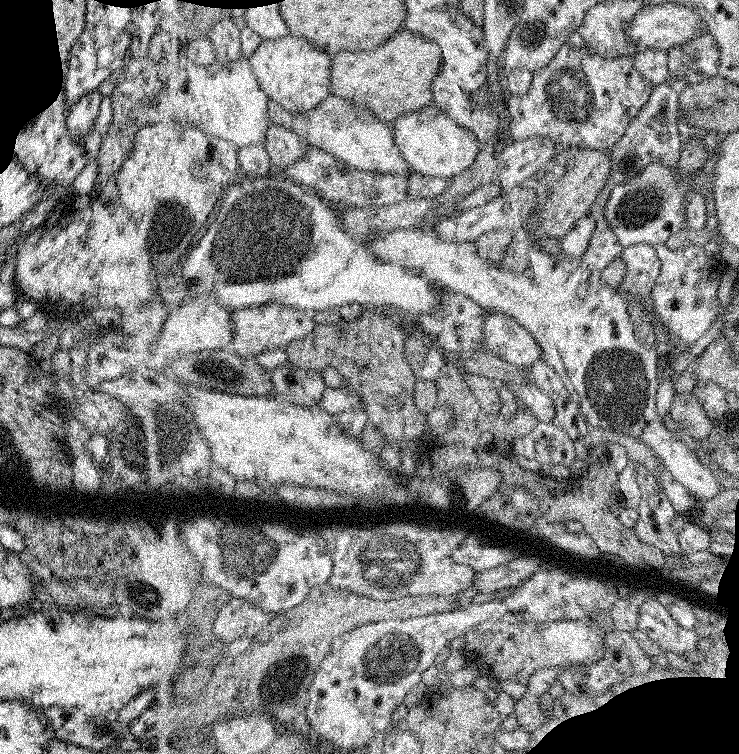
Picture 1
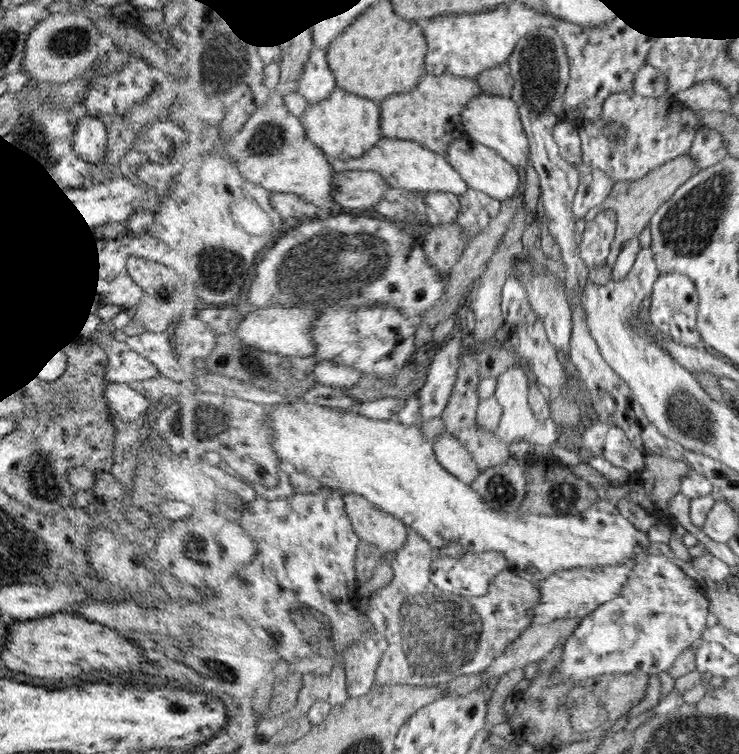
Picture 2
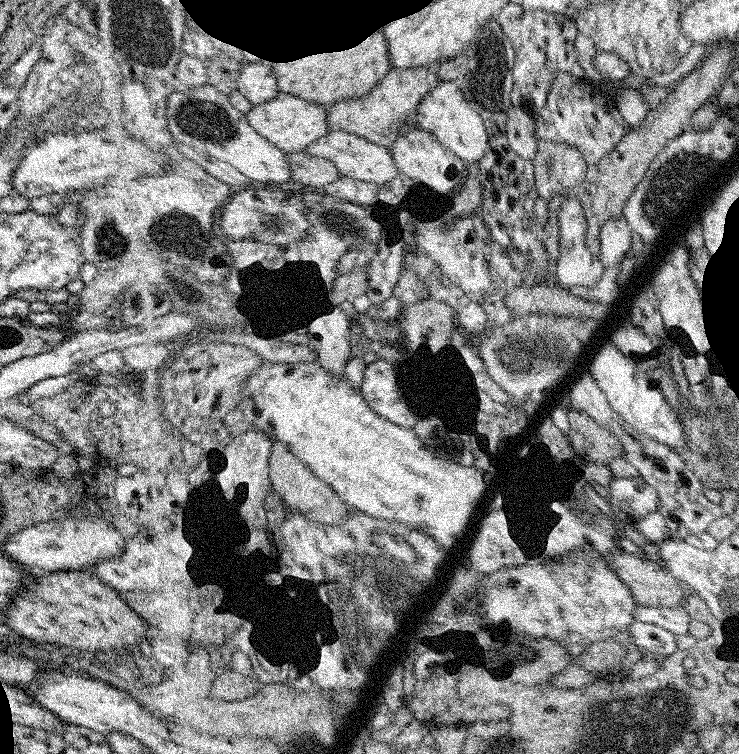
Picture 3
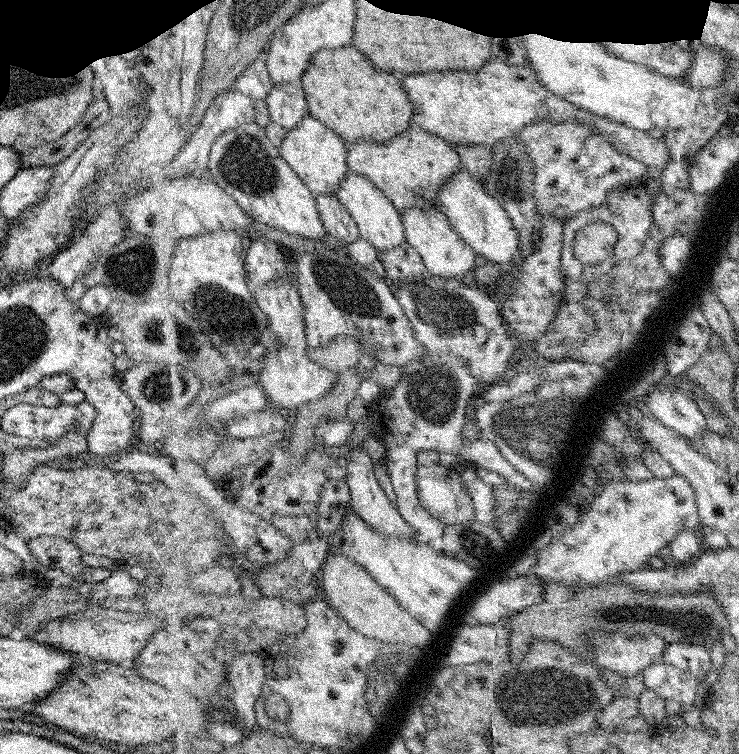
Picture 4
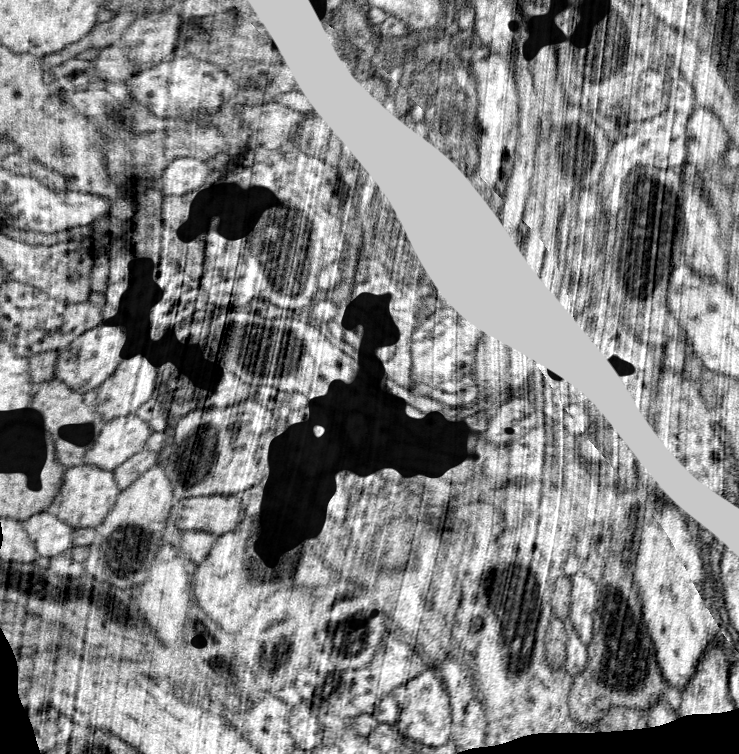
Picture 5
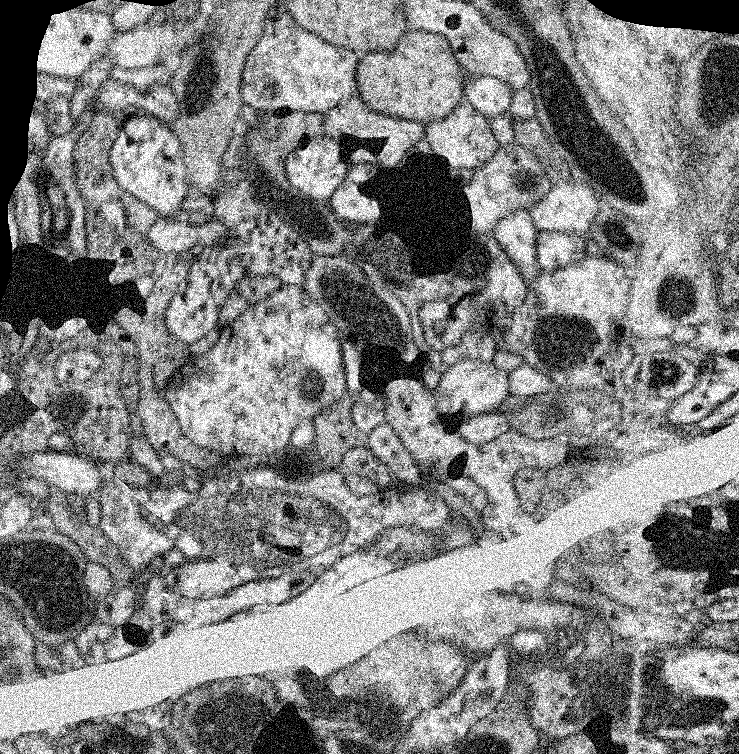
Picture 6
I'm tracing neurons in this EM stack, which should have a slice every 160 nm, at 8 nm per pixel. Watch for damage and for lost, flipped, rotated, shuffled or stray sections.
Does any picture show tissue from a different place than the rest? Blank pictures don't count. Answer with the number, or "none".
none

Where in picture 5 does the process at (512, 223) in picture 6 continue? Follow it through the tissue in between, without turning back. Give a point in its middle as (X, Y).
(218, 513)

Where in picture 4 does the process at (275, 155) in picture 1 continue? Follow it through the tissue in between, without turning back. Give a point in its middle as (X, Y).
(339, 222)

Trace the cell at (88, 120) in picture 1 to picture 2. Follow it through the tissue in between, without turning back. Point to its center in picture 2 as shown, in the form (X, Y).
(90, 138)

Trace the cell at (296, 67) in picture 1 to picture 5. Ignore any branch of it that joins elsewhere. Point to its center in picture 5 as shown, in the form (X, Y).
(87, 491)

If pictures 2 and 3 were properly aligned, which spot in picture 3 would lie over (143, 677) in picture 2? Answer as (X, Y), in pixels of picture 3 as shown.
(96, 625)

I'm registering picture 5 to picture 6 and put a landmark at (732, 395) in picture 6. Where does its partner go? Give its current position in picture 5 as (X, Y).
(390, 699)

